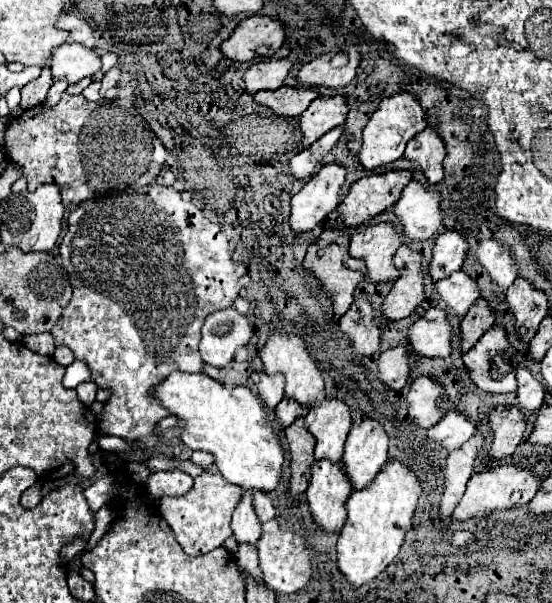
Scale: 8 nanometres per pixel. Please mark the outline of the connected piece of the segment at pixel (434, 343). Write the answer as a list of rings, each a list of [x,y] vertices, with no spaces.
[[[430,308],[422,318],[414,320],[408,330],[408,344],[416,356],[438,358],[450,354],[452,328],[446,320],[446,312]]]

